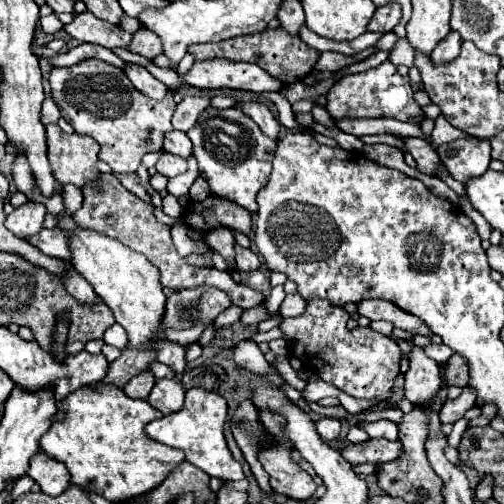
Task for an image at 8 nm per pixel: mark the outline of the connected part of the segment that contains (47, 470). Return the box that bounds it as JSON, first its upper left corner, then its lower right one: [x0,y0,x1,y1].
[27,452,71,496]

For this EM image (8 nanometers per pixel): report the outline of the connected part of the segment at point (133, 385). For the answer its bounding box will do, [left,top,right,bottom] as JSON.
[123,370,155,398]

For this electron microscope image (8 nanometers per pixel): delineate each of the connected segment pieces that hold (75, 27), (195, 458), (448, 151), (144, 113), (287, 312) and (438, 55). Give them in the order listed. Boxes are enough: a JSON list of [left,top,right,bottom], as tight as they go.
[[65,10,131,48],[145,388,243,480],[437,138,491,184],[49,60,173,174],[279,294,307,318],[431,32,461,64]]

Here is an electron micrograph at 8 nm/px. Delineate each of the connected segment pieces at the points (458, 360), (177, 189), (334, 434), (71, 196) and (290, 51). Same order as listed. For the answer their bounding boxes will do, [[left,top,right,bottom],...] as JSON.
[[443,354,469,388],[167,156,199,198],[317,418,341,442],[63,184,83,214],[189,30,319,84]]

